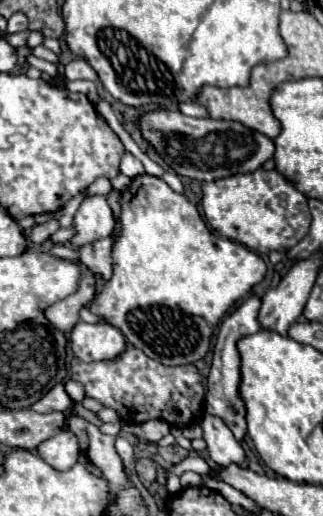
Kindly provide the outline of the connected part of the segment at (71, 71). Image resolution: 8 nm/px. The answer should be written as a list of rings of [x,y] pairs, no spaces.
[[[74,59],[70,63],[64,65],[64,75],[68,81],[76,81],[76,79],[90,79],[94,83],[98,83],[96,71],[84,61],[84,59]]]

